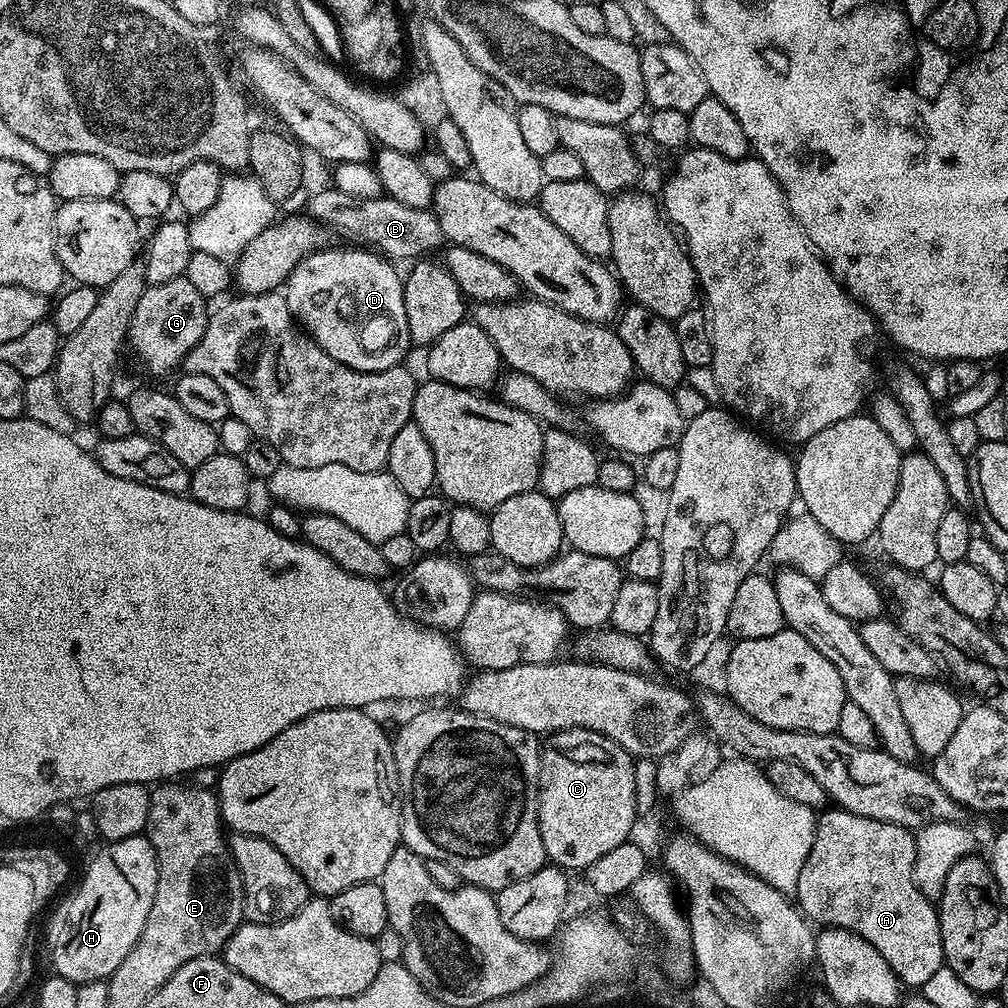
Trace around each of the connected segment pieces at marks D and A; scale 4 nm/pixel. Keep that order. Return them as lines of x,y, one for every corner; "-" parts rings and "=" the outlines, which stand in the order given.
329,246
323,250
309,252
298,266
288,275
282,288
282,295
292,311
292,318
313,342
330,358
342,362
359,372
381,372
395,368
407,354
412,344
410,330
406,326
406,302
404,301
404,281
401,273
396,273
393,261
365,250
360,246
336,248
=
833,807
832,812
828,811
824,810
819,813
816,833
814,834
814,846
810,846
810,854
806,858
806,862
802,862
802,874
798,874
798,886
794,893
795,903
813,925
850,930
854,934
866,938
866,942
870,942
870,946
874,946
874,950
878,950
878,954
882,954
882,958
886,958
886,962
894,970
894,974
900,980
901,985
908,987
909,984
912,987
909,989
912,990
923,989
924,984
930,982
930,977
933,974
938,974
938,970
945,967
945,963
944,951
942,950
942,934
940,933
940,913
937,905
928,900
926,894
922,894
922,890
918,890
918,886
914,882
915,835
909,829
897,824
878,822
874,818
862,818
858,814
850,814
844,811
843,808

